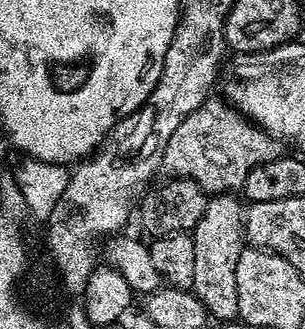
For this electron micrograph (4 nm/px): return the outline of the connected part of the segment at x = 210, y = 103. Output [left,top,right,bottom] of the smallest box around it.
[162,97,284,195]

